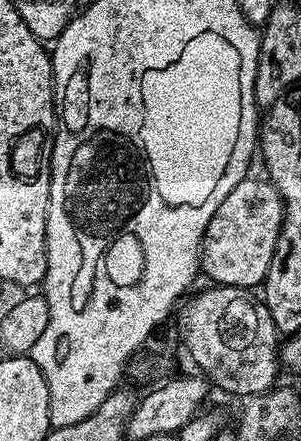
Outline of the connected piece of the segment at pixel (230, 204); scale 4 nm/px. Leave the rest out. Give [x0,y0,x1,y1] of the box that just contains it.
[200,177,285,289]

